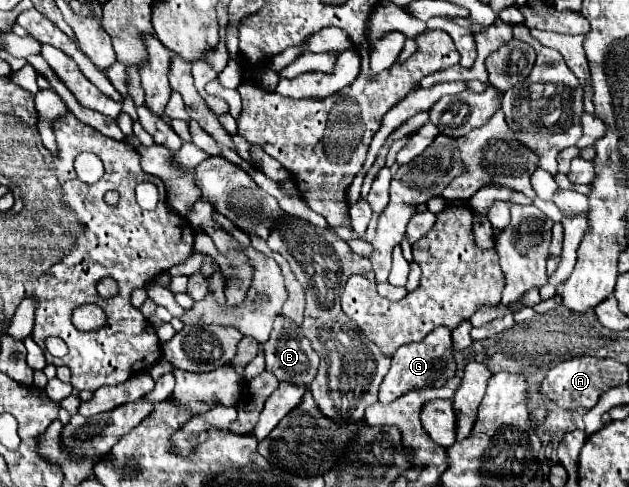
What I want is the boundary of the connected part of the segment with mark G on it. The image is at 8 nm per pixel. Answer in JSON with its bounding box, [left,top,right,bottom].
[379,327,455,403]

